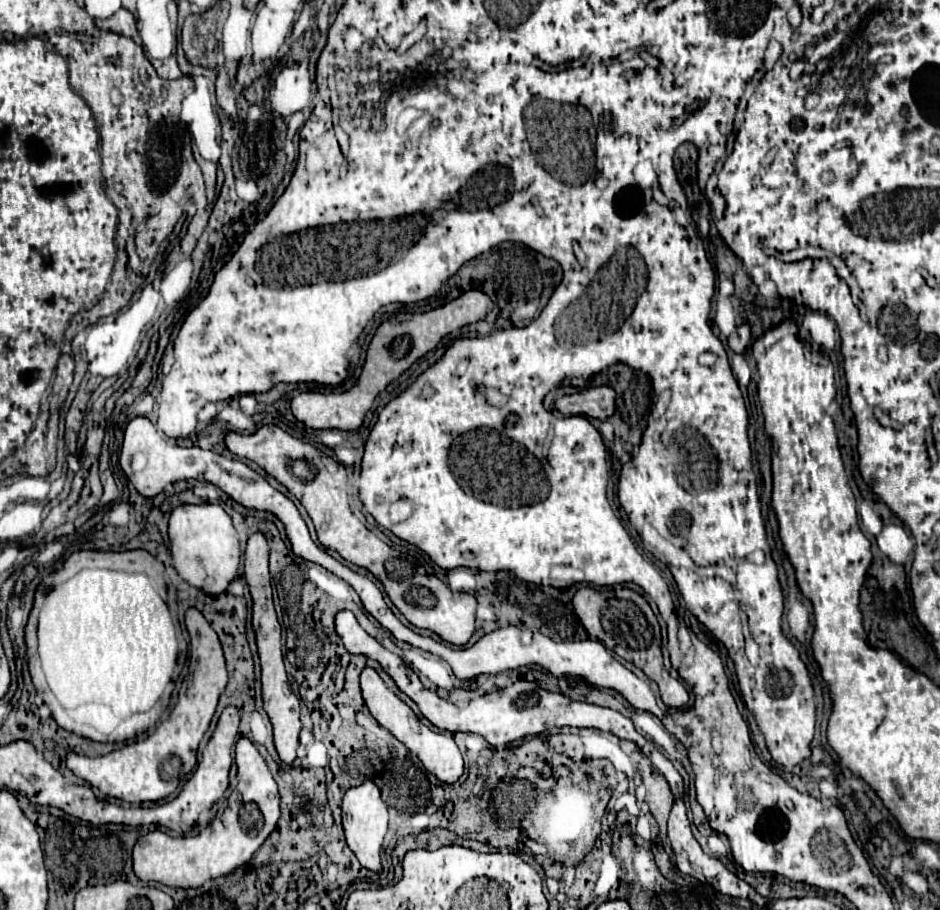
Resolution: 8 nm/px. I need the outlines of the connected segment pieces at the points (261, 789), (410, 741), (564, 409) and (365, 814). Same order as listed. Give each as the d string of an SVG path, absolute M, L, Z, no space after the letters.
M248 738L236 742L238 786L226 804L218 810L208 828L196 836L170 836L150 832L142 836L132 850L134 872L142 882L160 882L174 888L198 888L208 880L228 876L248 864L254 852L264 844L280 818L280 792L268 770L266 760Z
M364 668L362 676L360 676L360 684L362 684L362 696L366 706L370 708L372 716L378 720L378 724L386 730L390 730L412 754L416 754L420 758L420 762L424 764L424 768L434 774L440 782L446 784L454 784L462 774L464 774L464 762L462 762L462 754L452 738L452 734L438 734L432 732L428 726L424 726L418 716L414 714L414 710L410 706L406 706L386 684L384 680L378 676L378 672L374 668Z
M610 386L582 388L574 394L556 400L556 410L564 416L588 416L588 418L610 418L616 410L614 390Z
M366 780L360 786L354 786L344 794L342 824L344 824L344 832L346 832L346 842L348 842L350 850L356 854L356 858L360 860L360 864L372 872L380 872L382 870L380 850L382 850L382 840L384 840L386 828L388 828L388 810L380 798L378 786L372 780Z

